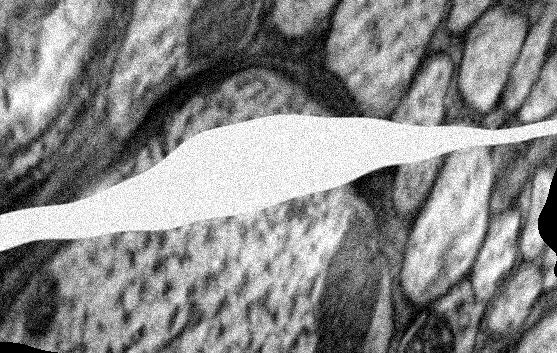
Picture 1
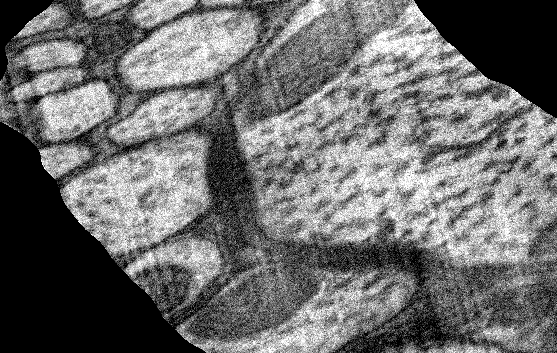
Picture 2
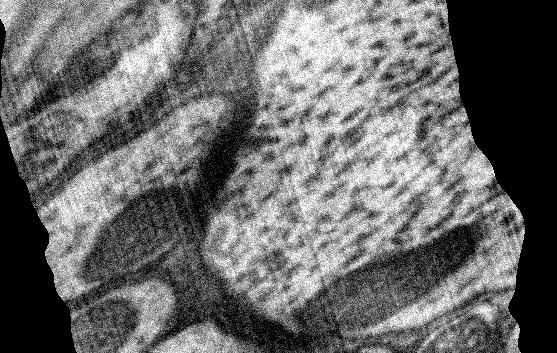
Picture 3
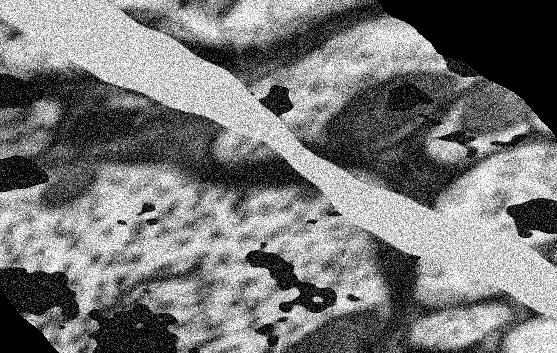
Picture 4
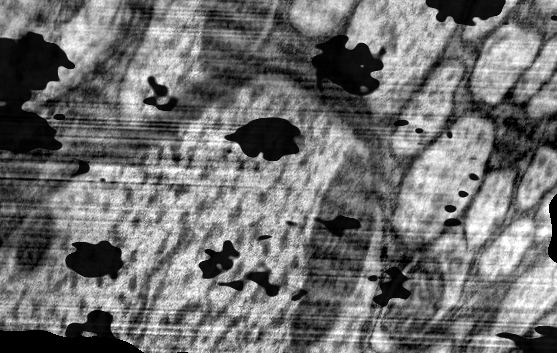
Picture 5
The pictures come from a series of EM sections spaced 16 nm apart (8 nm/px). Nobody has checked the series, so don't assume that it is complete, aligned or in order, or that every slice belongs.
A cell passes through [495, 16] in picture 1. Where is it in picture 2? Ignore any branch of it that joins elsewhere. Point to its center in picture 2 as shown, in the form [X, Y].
[62, 116]

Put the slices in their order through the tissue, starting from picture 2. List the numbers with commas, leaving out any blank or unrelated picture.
2, 4, 5, 1, 3

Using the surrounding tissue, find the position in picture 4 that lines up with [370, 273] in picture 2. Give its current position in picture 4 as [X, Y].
[259, 156]

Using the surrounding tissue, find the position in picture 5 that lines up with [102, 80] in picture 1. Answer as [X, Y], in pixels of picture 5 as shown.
[116, 75]

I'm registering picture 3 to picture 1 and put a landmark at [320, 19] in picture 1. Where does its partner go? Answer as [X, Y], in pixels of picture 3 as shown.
[163, 324]

